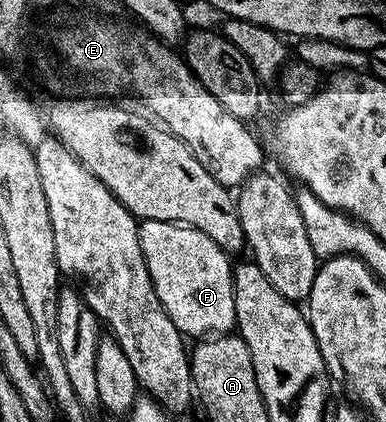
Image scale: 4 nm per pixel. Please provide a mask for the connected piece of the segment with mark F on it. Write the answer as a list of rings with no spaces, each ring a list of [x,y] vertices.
[[[142,221],[139,244],[155,292],[182,335],[194,334],[201,340],[206,336],[228,335],[236,327],[231,258],[206,234],[175,222]]]

